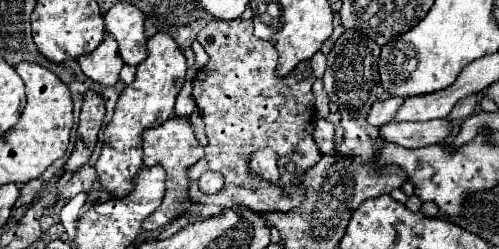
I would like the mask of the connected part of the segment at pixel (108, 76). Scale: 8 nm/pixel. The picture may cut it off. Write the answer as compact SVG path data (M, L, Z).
M105 35L101 45L79 57L83 73L99 85L115 85L119 81L119 71L125 65L117 51L117 41L111 35Z

